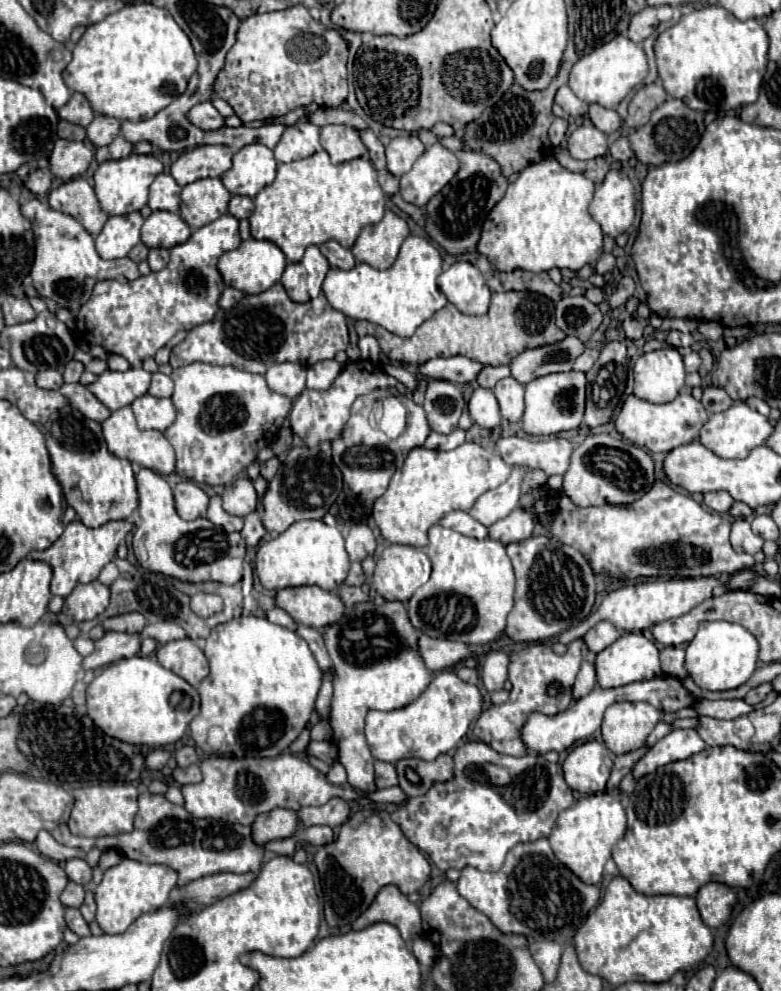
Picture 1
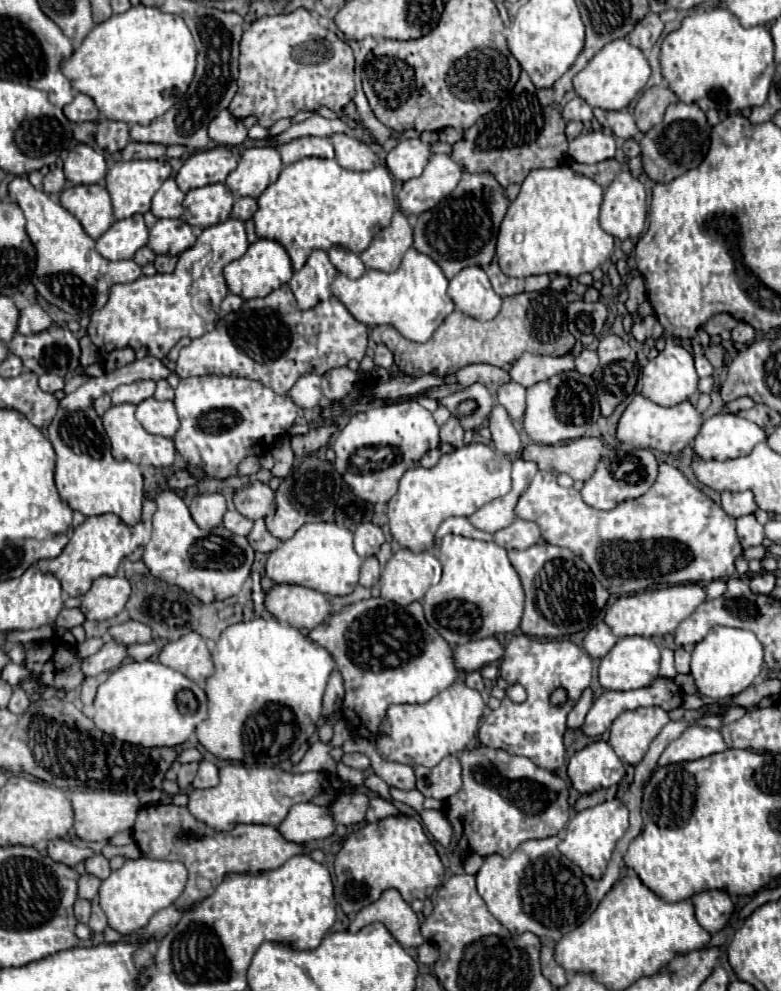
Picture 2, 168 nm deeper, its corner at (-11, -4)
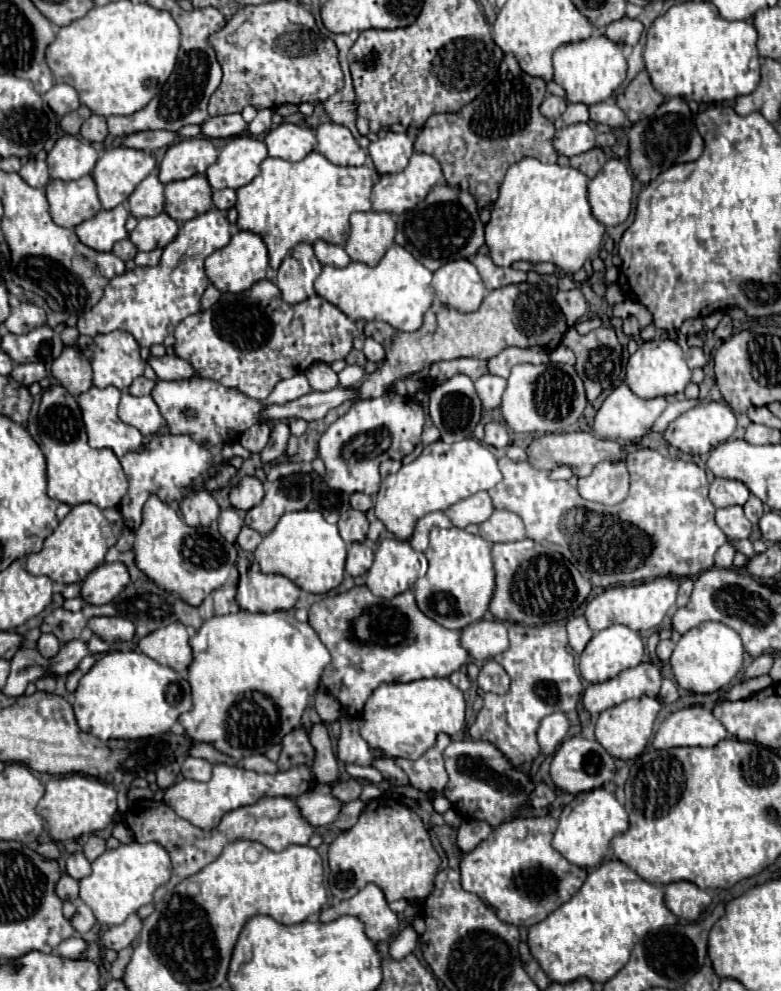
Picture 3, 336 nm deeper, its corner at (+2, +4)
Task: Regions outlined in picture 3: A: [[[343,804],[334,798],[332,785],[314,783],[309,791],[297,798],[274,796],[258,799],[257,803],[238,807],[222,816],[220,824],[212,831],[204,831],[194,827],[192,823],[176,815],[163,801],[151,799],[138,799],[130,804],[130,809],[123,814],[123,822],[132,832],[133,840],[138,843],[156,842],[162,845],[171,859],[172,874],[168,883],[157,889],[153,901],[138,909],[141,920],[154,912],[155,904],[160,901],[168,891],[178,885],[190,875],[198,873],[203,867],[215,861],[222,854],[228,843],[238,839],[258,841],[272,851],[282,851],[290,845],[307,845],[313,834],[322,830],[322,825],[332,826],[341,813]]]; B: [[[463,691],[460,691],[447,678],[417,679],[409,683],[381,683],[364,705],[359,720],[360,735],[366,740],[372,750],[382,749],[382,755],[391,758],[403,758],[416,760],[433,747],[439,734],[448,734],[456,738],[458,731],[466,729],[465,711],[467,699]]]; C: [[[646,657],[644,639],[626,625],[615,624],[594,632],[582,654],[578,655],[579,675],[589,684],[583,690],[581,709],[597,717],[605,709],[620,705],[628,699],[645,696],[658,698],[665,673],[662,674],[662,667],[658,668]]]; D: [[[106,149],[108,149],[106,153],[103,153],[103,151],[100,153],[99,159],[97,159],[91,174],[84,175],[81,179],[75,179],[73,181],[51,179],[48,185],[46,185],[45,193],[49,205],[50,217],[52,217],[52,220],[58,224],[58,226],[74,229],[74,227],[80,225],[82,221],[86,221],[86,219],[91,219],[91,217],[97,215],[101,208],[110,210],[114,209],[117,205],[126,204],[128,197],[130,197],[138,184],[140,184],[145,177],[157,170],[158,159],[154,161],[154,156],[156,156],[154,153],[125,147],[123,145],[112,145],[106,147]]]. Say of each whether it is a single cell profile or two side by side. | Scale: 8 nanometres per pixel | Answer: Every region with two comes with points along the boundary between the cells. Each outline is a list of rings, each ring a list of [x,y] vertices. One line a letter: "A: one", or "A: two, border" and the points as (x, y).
A: two, border (297, 798), (296, 802), (301, 814), (318, 830)
B: one
C: two, border (646, 658), (611, 678), (589, 684)
D: two, border (91, 174), (90, 176), (94, 181), (101, 207)

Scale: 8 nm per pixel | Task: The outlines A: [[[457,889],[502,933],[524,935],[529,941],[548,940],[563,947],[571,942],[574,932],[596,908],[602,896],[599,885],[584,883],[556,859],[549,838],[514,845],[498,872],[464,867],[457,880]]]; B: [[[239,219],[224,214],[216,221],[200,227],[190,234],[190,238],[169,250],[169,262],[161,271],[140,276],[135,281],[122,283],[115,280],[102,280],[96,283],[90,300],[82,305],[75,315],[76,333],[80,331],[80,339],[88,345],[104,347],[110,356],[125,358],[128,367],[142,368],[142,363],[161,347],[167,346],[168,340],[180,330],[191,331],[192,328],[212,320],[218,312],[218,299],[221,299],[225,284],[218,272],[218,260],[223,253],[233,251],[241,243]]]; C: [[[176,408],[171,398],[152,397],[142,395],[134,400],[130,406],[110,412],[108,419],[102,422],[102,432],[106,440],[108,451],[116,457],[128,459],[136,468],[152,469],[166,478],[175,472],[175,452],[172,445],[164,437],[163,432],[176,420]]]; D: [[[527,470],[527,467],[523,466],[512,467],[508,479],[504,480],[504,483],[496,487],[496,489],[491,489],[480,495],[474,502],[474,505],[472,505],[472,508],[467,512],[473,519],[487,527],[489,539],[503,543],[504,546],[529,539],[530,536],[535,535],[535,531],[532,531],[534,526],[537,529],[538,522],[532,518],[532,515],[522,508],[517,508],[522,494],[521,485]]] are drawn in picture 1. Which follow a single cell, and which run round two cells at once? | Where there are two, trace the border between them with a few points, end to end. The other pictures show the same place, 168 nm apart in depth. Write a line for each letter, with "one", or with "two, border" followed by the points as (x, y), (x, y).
A: one
B: one
C: two, border (130, 406), (139, 428), (155, 429), (162, 432)
D: two, border (516, 508), (501, 518), (487, 528)

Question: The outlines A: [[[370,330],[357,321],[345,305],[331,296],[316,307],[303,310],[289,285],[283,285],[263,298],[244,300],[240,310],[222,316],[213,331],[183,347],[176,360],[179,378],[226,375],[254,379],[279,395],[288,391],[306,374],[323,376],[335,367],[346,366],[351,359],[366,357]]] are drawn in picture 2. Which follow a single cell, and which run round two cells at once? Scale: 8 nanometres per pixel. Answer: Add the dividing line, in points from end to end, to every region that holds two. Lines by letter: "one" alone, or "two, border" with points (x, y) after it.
A: one

